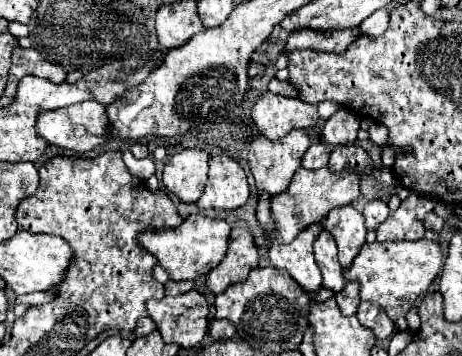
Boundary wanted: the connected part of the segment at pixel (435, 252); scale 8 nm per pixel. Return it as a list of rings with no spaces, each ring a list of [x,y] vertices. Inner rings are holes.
[[[415,240],[415,242],[373,242],[365,244],[353,266],[343,272],[345,280],[355,280],[361,284],[361,300],[369,300],[381,306],[387,316],[397,324],[399,330],[407,330],[405,314],[413,308],[415,300],[433,284],[443,266],[443,250],[435,240]]]

